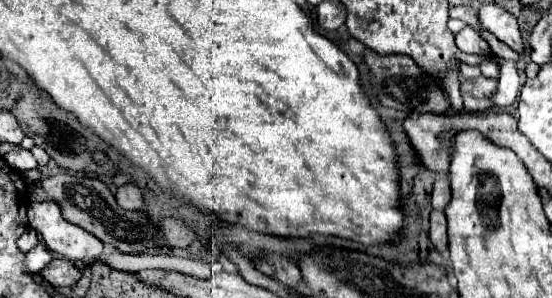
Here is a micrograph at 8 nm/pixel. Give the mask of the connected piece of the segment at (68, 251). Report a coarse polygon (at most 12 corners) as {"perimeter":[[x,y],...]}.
{"perimeter":[[53,201],[31,203],[29,225],[69,261],[99,257],[103,243],[67,223]]}

